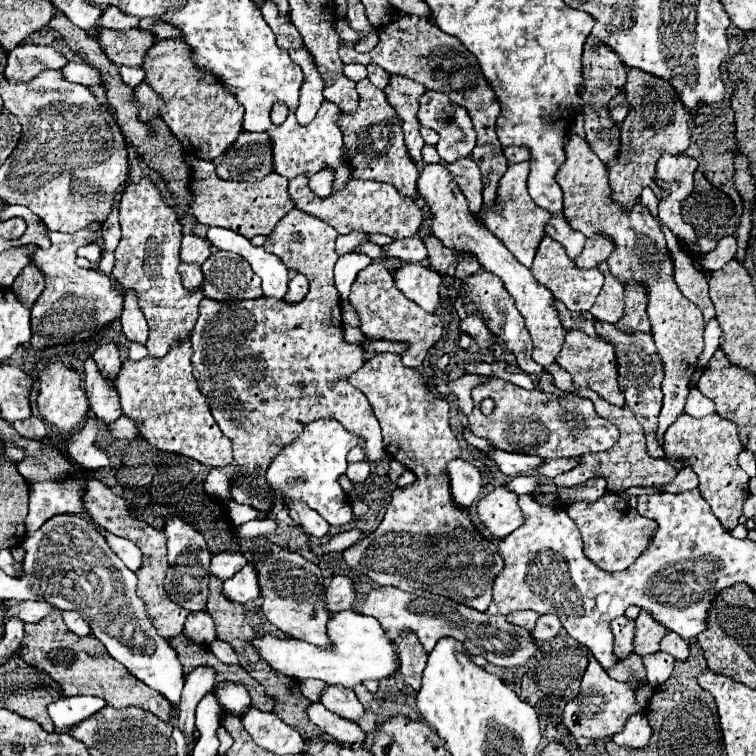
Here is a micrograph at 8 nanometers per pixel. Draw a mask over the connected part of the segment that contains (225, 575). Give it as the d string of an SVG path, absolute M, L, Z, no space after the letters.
M236 550L236 552L218 552L212 556L212 566L210 572L214 576L218 576L220 580L228 580L230 576L234 576L240 568L244 568L248 564L244 552Z

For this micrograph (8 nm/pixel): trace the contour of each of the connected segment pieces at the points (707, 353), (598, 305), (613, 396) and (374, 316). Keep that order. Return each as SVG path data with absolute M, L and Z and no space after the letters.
M716 318L708 320L706 332L704 332L704 352L702 352L700 358L698 358L698 366L706 368L706 364L708 364L710 358L712 358L712 354L714 354L714 352L718 350L718 346L720 346L720 336L722 336L722 328L720 328L718 320L716 320Z
M602 262L598 268L604 274L605 282L594 306L590 308L590 314L596 320L618 324L624 316L624 286L612 276L606 262Z
M568 332L564 346L562 346L562 352L558 354L558 364L572 376L572 382L576 388L592 388L596 394L600 394L610 404L624 406L624 396L618 388L616 350L612 344L608 344L604 340L590 338L584 332Z
M370 264L364 268L358 278L352 284L350 302L354 304L358 316L362 318L362 332L370 338L386 338L386 340L398 340L410 344L408 352L402 354L402 362L410 368L418 368L428 352L430 346L436 344L436 340L442 336L442 320L436 314L428 314L418 304L402 296L402 292L396 288L396 282L392 274L384 268L384 264Z

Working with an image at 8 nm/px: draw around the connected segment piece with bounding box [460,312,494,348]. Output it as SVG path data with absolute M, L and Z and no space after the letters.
M480 312L468 314L468 316L460 322L460 326L462 326L462 332L468 332L468 334L478 342L480 348L488 348L490 342L494 340L494 338L490 336L490 330L486 328L484 318L482 318Z

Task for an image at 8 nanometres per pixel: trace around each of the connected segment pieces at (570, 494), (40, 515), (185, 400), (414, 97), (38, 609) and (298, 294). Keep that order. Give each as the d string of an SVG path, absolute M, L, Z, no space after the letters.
M594 476L588 482L580 484L580 486L572 486L572 488L564 488L558 486L558 498L564 504L572 504L572 502L594 502L598 498L604 496L606 492L606 478L604 476Z
M70 482L62 484L30 484L30 512L26 518L26 530L38 530L50 516L58 512L78 512L78 516L90 520L82 512L82 488L74 488Z
M184 338L162 358L146 356L140 362L124 360L116 376L122 412L138 422L140 436L152 446L190 456L210 468L220 468L232 462L232 444L212 418L208 398L200 392L198 382L192 376L190 358L192 344L190 338Z
M390 76L390 84L386 88L386 96L390 100L390 106L394 106L394 110L398 112L398 116L402 118L402 128L404 128L404 142L406 148L410 152L410 156L414 156L416 164L422 164L422 156L420 150L424 146L424 140L420 136L420 120L418 120L418 108L420 108L420 98L426 92L426 88L410 78L404 76Z
M10 602L4 622L8 622L12 614L22 614L22 620L26 622L38 622L52 610L58 610L58 608L50 606L50 602Z
M296 274L290 280L290 286L288 286L284 300L286 302L300 302L306 296L306 292L308 292L308 278L302 274Z

